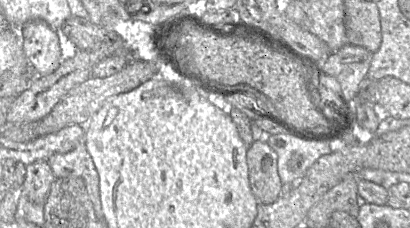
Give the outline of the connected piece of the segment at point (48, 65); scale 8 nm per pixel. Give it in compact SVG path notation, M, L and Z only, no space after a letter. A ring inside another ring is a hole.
M31 20L22 26L23 52L38 75L48 75L61 64L57 30L43 20Z

